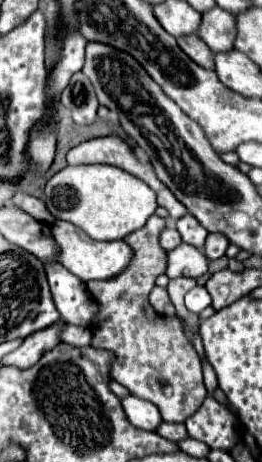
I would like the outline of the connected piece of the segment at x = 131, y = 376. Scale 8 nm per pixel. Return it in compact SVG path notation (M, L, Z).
M151 216L147 224L123 240L131 246L133 258L129 266L109 280L91 280L87 288L97 302L97 318L91 326L91 344L93 348L109 350L115 358L111 362L111 378L123 384L129 392L139 398L153 402L163 422L185 422L191 414L197 412L201 402L207 396L201 360L185 336L183 322L155 312L149 304L149 292L155 286L155 278L165 272L167 256L159 246L159 232L167 226L165 218Z

